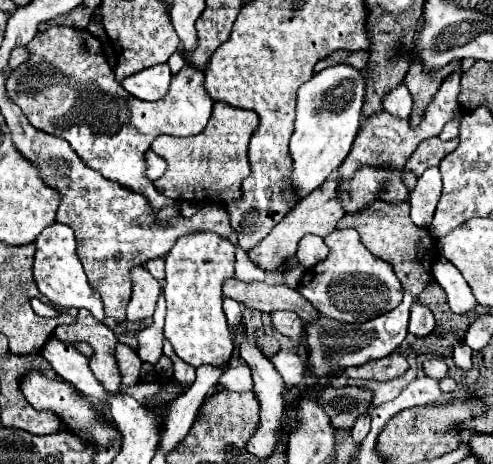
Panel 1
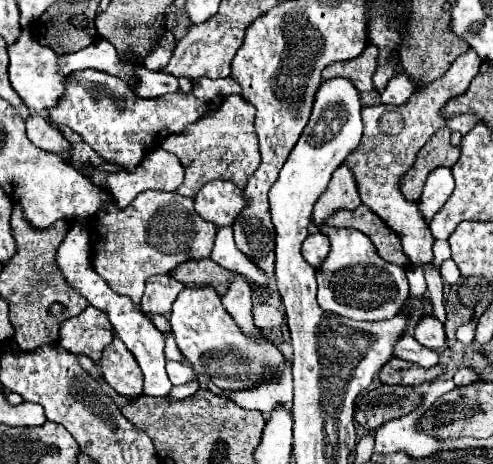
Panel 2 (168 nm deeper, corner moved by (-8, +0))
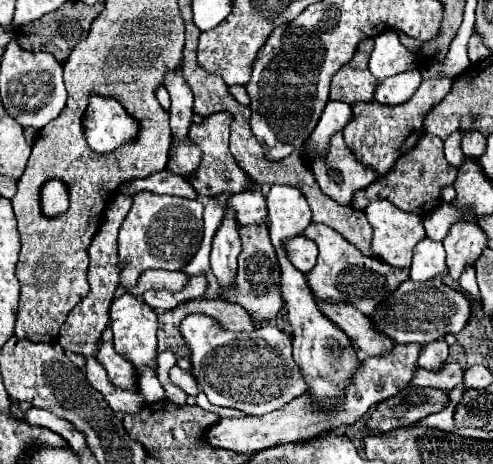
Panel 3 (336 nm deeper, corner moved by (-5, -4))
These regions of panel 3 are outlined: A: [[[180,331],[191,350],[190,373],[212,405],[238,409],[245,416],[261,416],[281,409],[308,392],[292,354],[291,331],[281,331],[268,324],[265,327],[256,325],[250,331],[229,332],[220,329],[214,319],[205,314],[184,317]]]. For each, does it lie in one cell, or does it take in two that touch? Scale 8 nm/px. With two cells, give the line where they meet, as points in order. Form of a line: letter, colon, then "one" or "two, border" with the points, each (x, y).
A: one

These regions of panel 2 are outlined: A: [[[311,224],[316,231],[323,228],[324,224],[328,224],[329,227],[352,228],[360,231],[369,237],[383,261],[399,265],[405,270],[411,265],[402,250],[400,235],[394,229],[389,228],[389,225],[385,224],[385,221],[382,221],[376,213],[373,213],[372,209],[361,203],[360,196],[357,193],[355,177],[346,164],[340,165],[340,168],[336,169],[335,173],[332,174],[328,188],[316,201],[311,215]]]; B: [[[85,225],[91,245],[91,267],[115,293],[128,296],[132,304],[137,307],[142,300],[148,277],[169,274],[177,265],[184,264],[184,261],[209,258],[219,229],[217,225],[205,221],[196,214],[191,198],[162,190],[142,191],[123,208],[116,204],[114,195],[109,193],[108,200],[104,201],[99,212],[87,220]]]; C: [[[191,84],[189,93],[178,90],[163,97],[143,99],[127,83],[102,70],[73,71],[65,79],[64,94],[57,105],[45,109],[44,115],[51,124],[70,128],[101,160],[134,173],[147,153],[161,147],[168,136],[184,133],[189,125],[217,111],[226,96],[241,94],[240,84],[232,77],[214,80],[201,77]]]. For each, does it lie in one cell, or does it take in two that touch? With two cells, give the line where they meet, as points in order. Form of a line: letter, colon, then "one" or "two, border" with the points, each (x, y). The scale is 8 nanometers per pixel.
A: two, border (361, 204), (351, 210), (347, 208), (337, 209), (326, 220), (327, 223)
B: one
C: one

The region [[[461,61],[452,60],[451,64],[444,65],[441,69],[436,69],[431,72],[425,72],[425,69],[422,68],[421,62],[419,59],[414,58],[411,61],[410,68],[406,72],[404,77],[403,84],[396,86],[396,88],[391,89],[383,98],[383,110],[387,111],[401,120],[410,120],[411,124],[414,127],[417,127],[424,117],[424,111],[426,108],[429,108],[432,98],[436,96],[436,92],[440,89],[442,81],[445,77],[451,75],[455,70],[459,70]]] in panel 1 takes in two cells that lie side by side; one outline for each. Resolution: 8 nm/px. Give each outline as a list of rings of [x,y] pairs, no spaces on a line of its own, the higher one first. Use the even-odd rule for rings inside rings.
[[[414,58],[411,61],[403,85],[410,91],[410,96],[413,99],[410,121],[414,127],[420,124],[422,117],[424,117],[424,111],[429,108],[432,98],[436,96],[436,92],[442,85],[442,81],[455,70],[459,70],[460,63],[460,60],[452,60],[451,64],[444,65],[441,69],[425,72],[419,59]]]
[[[401,84],[391,89],[383,98],[383,110],[401,120],[410,120],[413,99],[410,91]]]

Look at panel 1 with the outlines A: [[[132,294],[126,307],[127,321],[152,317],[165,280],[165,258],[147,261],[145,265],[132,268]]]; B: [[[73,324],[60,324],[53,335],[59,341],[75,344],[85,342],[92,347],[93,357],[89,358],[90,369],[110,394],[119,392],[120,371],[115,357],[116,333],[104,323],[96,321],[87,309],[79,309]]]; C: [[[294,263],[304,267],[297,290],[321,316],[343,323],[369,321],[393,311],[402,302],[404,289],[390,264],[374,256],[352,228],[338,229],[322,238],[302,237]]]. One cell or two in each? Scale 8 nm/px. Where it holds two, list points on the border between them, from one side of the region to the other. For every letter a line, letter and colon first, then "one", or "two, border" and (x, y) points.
A: two, border (142, 266), (156, 279), (163, 281)
B: one
C: two, border (324, 238), (323, 240), (328, 250), (327, 254), (323, 259), (305, 270)

